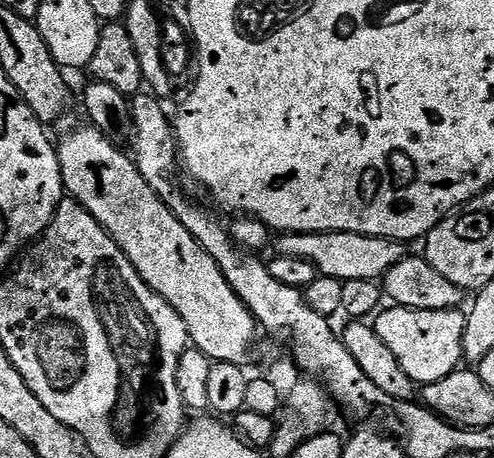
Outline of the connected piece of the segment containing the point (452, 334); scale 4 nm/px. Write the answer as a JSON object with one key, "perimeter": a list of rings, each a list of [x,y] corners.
{"perimeter":[[[402,307],[384,308],[374,318],[377,335],[393,351],[397,363],[405,367],[405,375],[422,387],[445,379],[454,373],[463,361],[463,336],[465,335],[466,316],[459,309],[405,309]]]}

